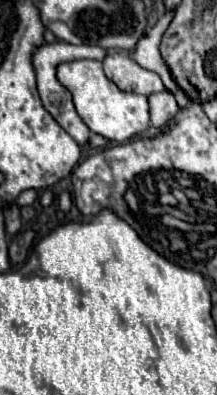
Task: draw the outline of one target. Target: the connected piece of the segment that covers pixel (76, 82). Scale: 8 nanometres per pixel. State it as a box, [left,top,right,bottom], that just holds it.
[56,60,150,142]

